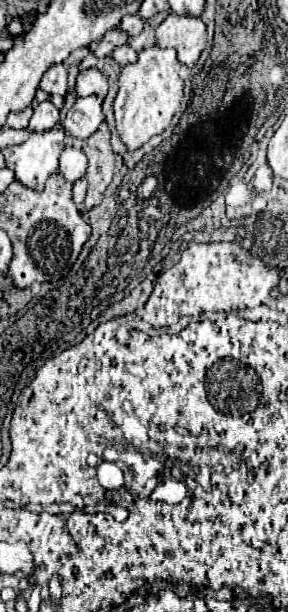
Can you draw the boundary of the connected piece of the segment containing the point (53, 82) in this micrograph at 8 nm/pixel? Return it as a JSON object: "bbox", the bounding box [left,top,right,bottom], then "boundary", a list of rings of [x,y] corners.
{"bbox":[40,65,68,95],"boundary":[[[52,65],[42,81],[40,81],[40,89],[50,93],[50,95],[66,95],[66,83],[68,83],[68,71],[64,65]]]}

